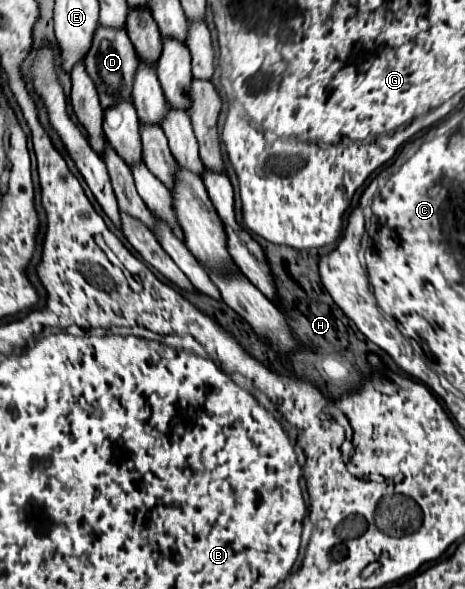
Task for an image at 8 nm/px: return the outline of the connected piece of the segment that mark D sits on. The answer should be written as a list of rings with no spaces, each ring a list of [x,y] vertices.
[[[98,26],[94,42],[90,52],[86,54],[86,72],[92,78],[100,104],[106,110],[106,106],[114,106],[114,102],[130,102],[130,82],[134,82],[134,66],[138,66],[138,54],[126,34],[126,30],[112,30]]]

